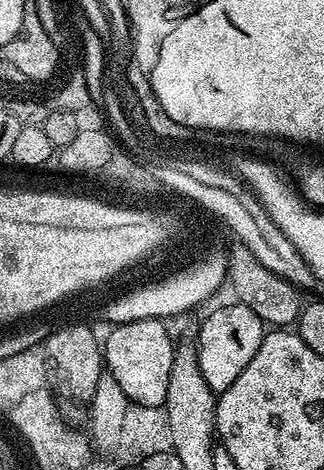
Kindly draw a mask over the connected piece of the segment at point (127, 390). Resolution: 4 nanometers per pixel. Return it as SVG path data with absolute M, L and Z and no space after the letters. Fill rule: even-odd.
M163 319L117 323L112 333L102 340L102 364L114 382L122 386L122 394L141 409L158 408L166 402L166 386L170 386L170 366L174 342Z

